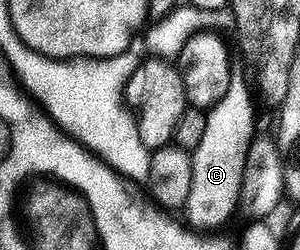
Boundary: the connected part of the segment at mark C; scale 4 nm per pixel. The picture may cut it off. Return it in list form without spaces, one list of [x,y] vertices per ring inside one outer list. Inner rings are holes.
[[[231,80],[226,95],[210,107],[200,144],[190,155],[192,192],[188,192],[184,215],[187,218],[185,221],[195,231],[214,232],[217,226],[224,225],[233,216],[234,209],[239,209],[242,177],[247,164],[246,152],[255,132],[250,92],[244,83]]]

